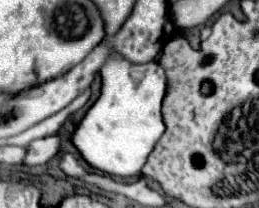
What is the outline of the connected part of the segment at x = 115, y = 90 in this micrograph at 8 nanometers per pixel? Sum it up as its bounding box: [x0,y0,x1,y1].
[73,54,167,176]

